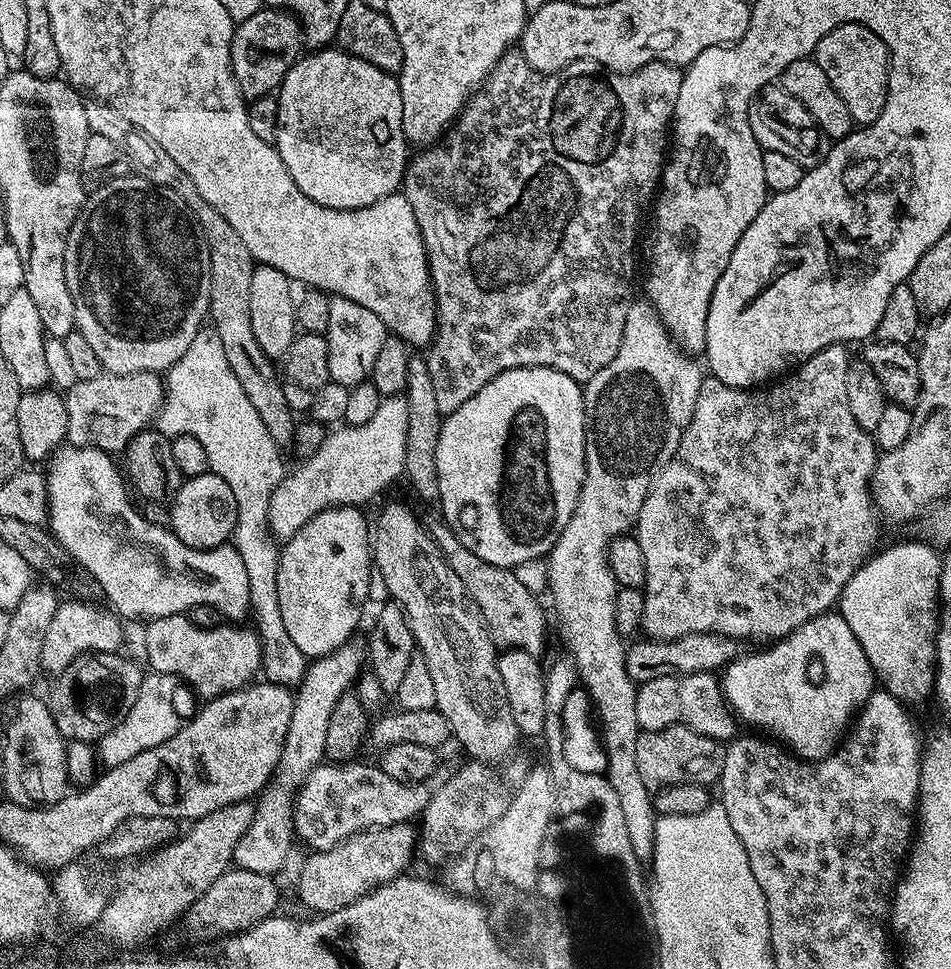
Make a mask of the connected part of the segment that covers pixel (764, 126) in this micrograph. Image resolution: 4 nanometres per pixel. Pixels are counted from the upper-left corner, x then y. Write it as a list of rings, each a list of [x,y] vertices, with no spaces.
[[[779,86],[763,88],[752,100],[748,111],[750,130],[754,130],[754,138],[760,143],[765,152],[774,154],[787,154],[794,158],[805,170],[820,163],[822,159],[822,133],[814,118],[810,118],[810,110],[802,106],[786,90]]]

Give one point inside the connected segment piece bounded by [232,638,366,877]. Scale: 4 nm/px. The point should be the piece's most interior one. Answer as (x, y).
(265, 847)

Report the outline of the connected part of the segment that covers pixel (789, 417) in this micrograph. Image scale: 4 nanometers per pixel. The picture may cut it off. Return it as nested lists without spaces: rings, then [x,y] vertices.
[[[843,344],[826,346],[783,378],[759,388],[735,388],[726,386],[726,382],[715,378],[701,379],[698,402],[694,406],[690,422],[684,427],[678,450],[674,450],[670,462],[666,462],[664,469],[656,475],[648,497],[642,502],[640,517],[636,520],[634,529],[636,541],[642,546],[646,562],[642,589],[644,613],[640,623],[645,637],[672,640],[686,634],[709,632],[728,636],[737,642],[779,642],[808,620],[837,607],[846,582],[850,582],[850,578],[862,567],[864,561],[873,555],[877,547],[876,539],[880,536],[880,524],[882,525],[870,487],[878,459],[876,441],[873,433],[862,430],[862,426],[854,422],[850,401],[846,399],[846,374],[850,363],[848,350]]]

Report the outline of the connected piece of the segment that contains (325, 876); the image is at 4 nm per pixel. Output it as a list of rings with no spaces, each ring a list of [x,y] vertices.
[[[411,823],[395,824],[385,828],[372,828],[369,832],[359,832],[348,840],[343,840],[325,852],[313,851],[312,857],[300,868],[300,877],[296,880],[296,892],[300,900],[309,908],[312,914],[327,914],[338,908],[345,908],[356,900],[361,900],[367,892],[372,892],[378,886],[390,882],[394,878],[405,875],[409,871],[408,863],[412,860],[412,852],[418,848],[418,832]]]

